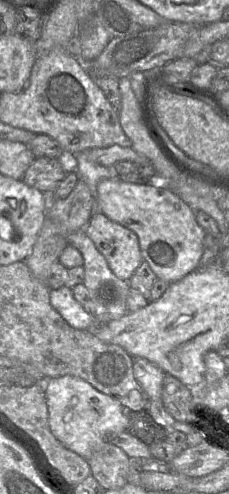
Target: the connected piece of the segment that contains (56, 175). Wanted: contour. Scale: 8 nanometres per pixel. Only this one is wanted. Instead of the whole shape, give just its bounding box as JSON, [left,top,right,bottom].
[22,157,66,195]

